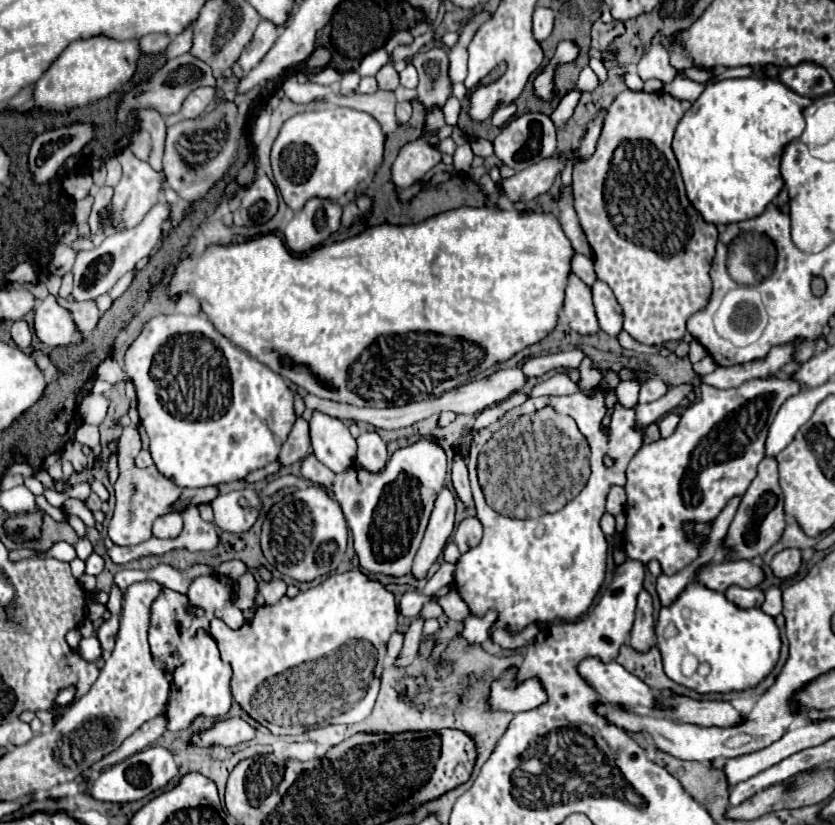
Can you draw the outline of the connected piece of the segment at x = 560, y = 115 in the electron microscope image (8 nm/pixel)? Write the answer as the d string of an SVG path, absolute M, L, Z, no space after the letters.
M570 91L570 93L566 93L566 95L560 99L558 107L556 107L554 113L552 113L552 121L554 121L556 129L562 129L562 127L566 125L566 121L572 117L572 111L574 111L578 99L580 99L580 91Z

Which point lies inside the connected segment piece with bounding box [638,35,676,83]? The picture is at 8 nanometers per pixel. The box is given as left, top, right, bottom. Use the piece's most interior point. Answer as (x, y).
(656, 63)

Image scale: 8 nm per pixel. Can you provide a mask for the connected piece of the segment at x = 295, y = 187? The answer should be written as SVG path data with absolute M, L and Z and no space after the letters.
M320 107L308 113L294 115L282 125L280 135L272 145L274 181L280 195L284 197L284 203L292 211L300 211L310 197L338 201L346 191L356 189L382 161L382 153L384 153L384 133L372 115L350 107Z

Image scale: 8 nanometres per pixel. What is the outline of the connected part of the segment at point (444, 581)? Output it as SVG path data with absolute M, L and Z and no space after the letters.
M442 563L440 569L430 579L426 579L426 583L422 587L422 593L424 595L434 595L436 591L440 591L444 585L448 585L452 581L454 581L454 565Z

